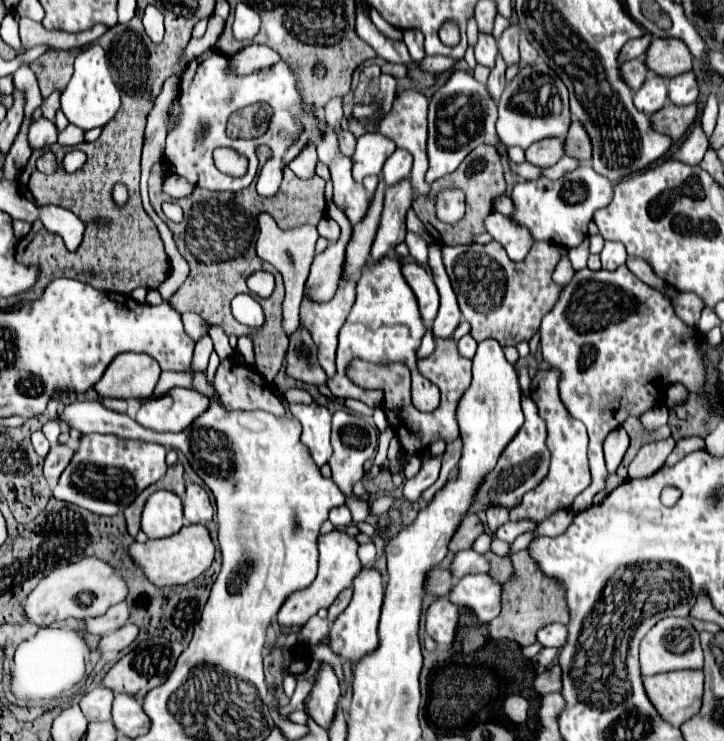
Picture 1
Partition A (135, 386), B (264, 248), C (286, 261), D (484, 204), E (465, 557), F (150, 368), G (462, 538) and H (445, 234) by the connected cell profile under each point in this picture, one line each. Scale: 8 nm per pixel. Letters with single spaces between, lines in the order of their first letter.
A F
B C
D H
E
G

